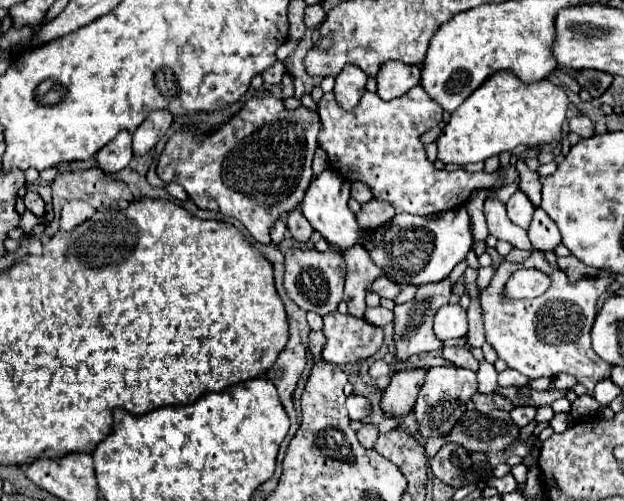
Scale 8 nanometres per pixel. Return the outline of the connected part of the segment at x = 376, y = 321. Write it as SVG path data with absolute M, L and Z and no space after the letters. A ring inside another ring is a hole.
M381 305L379 307L369 307L365 311L365 321L375 325L375 327L385 327L387 323L393 321L393 311L389 311L389 309L381 307Z

